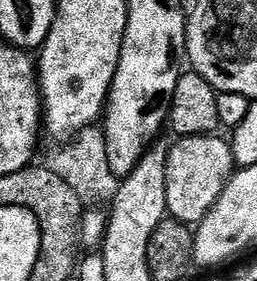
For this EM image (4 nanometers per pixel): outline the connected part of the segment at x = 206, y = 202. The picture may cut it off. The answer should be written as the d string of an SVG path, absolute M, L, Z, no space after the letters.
M219 134L185 135L177 138L168 149L166 165L166 201L168 215L179 223L198 225L210 213L210 209L222 197L228 180L234 174L236 158L232 156L232 144Z

